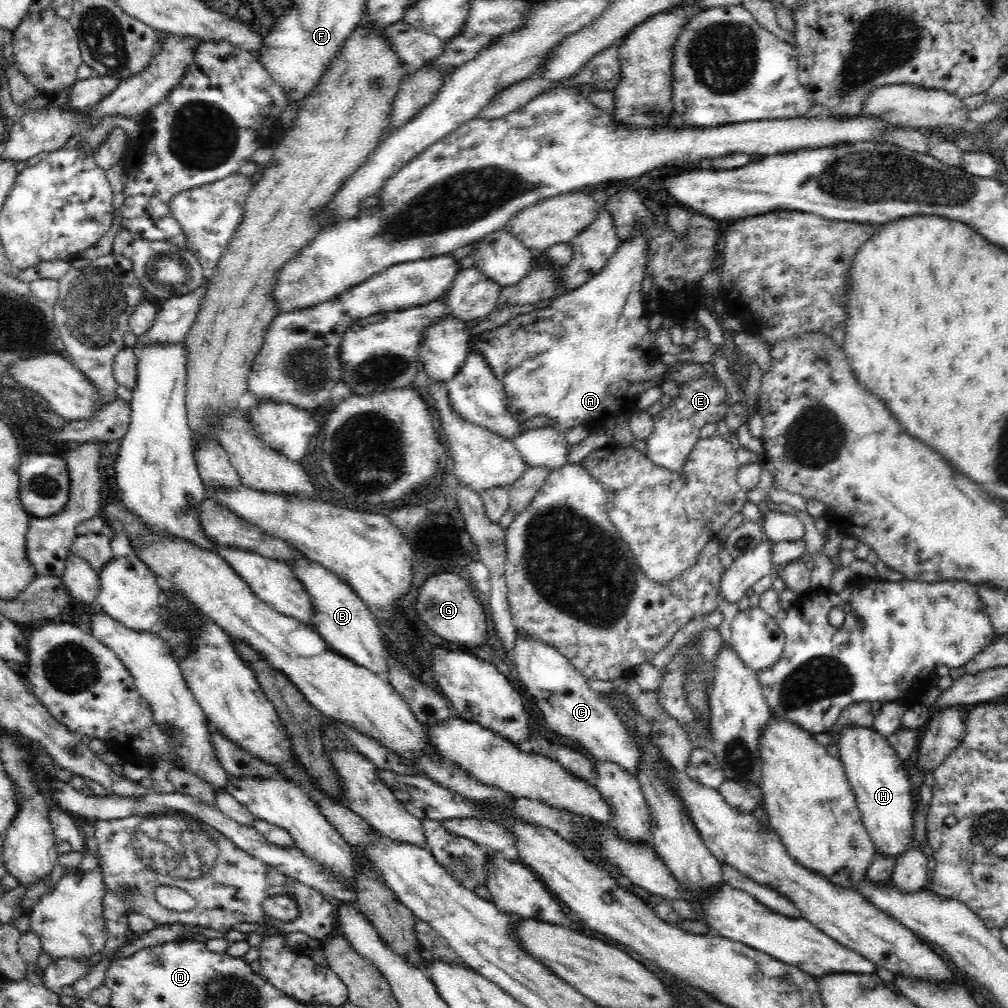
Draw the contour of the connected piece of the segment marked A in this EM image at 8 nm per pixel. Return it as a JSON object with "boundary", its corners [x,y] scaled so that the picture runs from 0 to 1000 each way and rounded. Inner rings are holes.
{"boundary":[[[632,225],[621,238],[617,238],[613,242],[613,246],[609,248],[605,258],[601,260],[601,264],[589,272],[587,276],[584,276],[577,284],[569,286],[565,290],[560,290],[556,294],[549,297],[545,305],[530,308],[524,312],[515,312],[514,313],[508,313],[502,321],[498,321],[496,325],[490,325],[490,327],[482,327],[478,331],[474,331],[468,334],[468,345],[477,349],[484,360],[484,364],[488,366],[488,369],[498,378],[504,405],[508,408],[510,415],[516,420],[530,413],[544,413],[550,417],[550,423],[555,427],[559,428],[561,425],[567,425],[567,423],[580,423],[584,426],[594,427],[598,420],[605,415],[611,415],[614,411],[629,410],[631,404],[629,399],[631,395],[639,389],[642,385],[658,384],[660,386],[669,386],[672,381],[677,381],[677,379],[683,379],[690,373],[696,373],[698,369],[703,365],[700,362],[695,361],[683,361],[679,359],[673,359],[672,362],[667,363],[664,368],[662,368],[657,359],[655,358],[655,351],[651,347],[650,343],[647,341],[647,333],[645,332],[645,324],[643,318],[649,312],[649,310],[643,307],[643,296],[641,296],[641,291],[637,289],[637,280],[639,276],[642,275],[641,265],[644,255],[644,248],[642,236],[640,235],[641,229],[637,225]]]}

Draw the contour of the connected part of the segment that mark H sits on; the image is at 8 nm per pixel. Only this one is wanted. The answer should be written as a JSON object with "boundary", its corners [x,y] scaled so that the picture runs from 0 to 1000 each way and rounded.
{"boundary":[[[837,720],[829,728],[832,753],[837,763],[857,819],[870,845],[889,852],[905,833],[905,790],[902,781],[902,756],[898,756],[883,740],[880,731],[865,720]]]}

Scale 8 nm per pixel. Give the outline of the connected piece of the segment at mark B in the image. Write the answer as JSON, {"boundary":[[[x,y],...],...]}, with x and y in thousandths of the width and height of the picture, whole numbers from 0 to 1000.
{"boundary":[[[307,555],[296,556],[294,560],[290,560],[290,563],[294,572],[302,580],[304,588],[310,592],[313,609],[309,619],[313,624],[313,628],[317,629],[326,643],[338,651],[384,674],[386,663],[384,647],[378,635],[380,625],[375,625],[377,620],[371,617],[367,605],[351,588],[351,585],[338,577],[333,569]]]}

